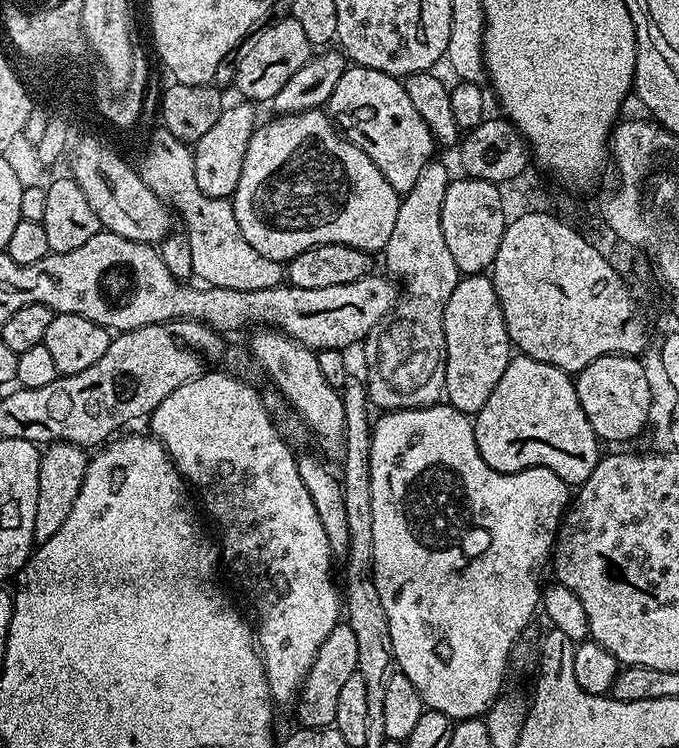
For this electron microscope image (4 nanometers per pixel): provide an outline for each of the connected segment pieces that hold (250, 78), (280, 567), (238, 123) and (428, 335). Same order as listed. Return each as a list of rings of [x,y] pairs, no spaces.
[[[291,15],[285,20],[273,19],[271,23],[265,23],[249,32],[234,53],[234,88],[235,91],[240,91],[244,95],[241,97],[248,102],[271,102],[274,94],[278,94],[278,90],[282,90],[282,86],[286,86],[286,82],[290,82],[290,78],[294,78],[294,74],[298,74],[298,70],[302,70],[302,66],[306,66],[306,62],[314,55],[314,46],[310,38],[306,38],[302,25]]]
[[[213,370],[205,372],[203,376],[194,378],[174,394],[167,396],[153,410],[150,423],[151,435],[160,441],[160,445],[168,451],[168,456],[176,463],[176,469],[185,481],[193,489],[200,488],[200,496],[205,500],[204,508],[212,515],[214,523],[220,527],[220,532],[224,535],[224,548],[222,544],[222,560],[229,564],[234,571],[240,575],[242,583],[248,587],[248,592],[252,595],[252,600],[256,603],[256,620],[254,619],[254,635],[260,649],[260,655],[264,658],[264,669],[270,686],[270,694],[277,705],[293,703],[294,697],[299,693],[300,687],[308,677],[310,666],[318,654],[318,646],[326,642],[326,634],[334,630],[336,624],[342,620],[342,592],[338,584],[332,581],[332,559],[334,553],[330,546],[330,538],[326,538],[326,530],[322,526],[322,518],[318,510],[314,510],[314,498],[310,498],[310,490],[306,490],[306,482],[302,482],[302,474],[298,474],[297,453],[292,452],[292,448],[280,437],[278,429],[272,425],[272,416],[268,413],[268,408],[264,405],[264,400],[260,397],[260,392],[256,388],[251,388],[244,380],[239,380],[236,376],[227,376],[224,370]]]
[[[239,103],[234,105],[233,108],[230,108],[230,106],[225,107],[221,117],[218,118],[218,122],[194,144],[192,153],[194,158],[194,178],[198,178],[198,188],[202,190],[204,196],[227,200],[235,194],[238,178],[242,178],[242,162],[246,158],[246,146],[250,146],[250,138],[258,127],[258,119],[256,120],[256,112],[252,109],[255,107],[251,103]]]
[[[427,164],[411,192],[403,193],[390,242],[382,249],[387,271],[401,285],[404,283],[405,288],[402,288],[394,315],[367,341],[368,349],[364,352],[364,360],[368,363],[368,398],[380,410],[426,408],[444,396],[444,307],[462,278],[442,234],[442,198],[446,198],[449,179],[446,165]]]

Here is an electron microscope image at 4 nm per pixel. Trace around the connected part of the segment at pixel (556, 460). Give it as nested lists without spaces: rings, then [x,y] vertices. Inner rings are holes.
[[[523,354],[513,355],[505,372],[502,373],[498,386],[494,386],[494,394],[490,394],[490,398],[486,398],[486,406],[482,406],[482,410],[475,413],[472,429],[482,458],[499,472],[549,468],[569,486],[579,486],[586,482],[586,478],[590,478],[594,466],[602,455],[601,441],[590,426],[586,410],[582,410],[582,402],[578,402],[575,379],[558,366],[538,362]]]

